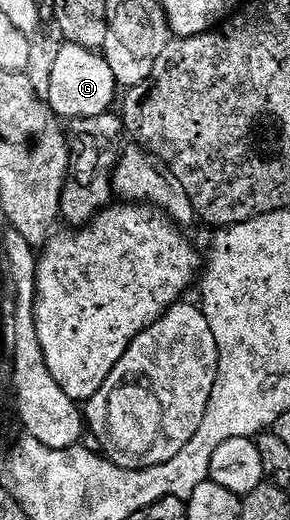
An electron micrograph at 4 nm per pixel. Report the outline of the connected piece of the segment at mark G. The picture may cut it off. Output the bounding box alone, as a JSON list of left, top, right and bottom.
[45,43,117,122]

